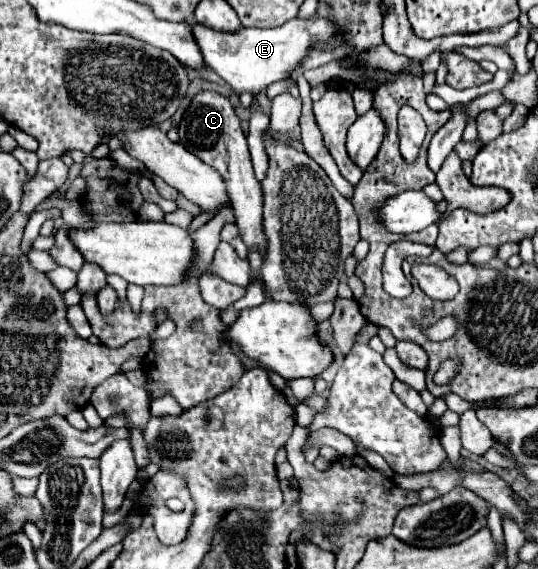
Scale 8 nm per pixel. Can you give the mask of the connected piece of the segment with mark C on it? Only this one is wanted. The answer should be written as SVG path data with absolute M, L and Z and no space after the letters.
M210 91L198 93L192 99L188 111L184 113L184 117L180 121L178 135L180 135L180 145L184 149L194 153L198 159L208 163L222 175L222 179L226 181L226 187L228 187L238 233L240 233L244 245L248 247L248 251L252 251L256 247L258 253L264 257L268 243L266 243L266 235L264 235L264 227L262 227L262 189L254 177L246 135L242 133L240 121L236 117L230 101L218 93L210 93Z

